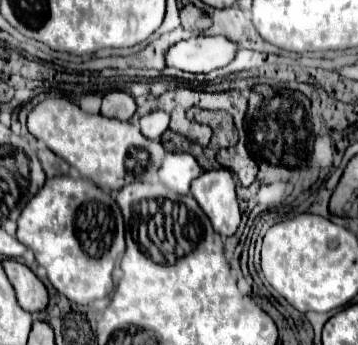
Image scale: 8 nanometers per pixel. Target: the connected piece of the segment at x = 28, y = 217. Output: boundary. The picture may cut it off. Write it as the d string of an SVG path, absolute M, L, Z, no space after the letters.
M55 176L47 180L43 190L39 190L39 194L35 194L35 198L31 198L31 202L23 208L23 214L19 216L17 238L35 252L35 260L47 270L49 282L71 302L89 304L111 294L115 260L125 250L125 226L115 200L95 184L81 178L75 180L71 176Z

